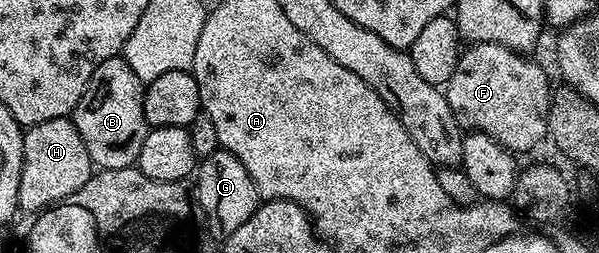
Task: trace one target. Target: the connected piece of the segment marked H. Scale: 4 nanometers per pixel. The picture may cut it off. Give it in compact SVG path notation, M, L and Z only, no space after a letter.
M70 118L41 121L26 128L23 133L23 164L17 189L19 211L38 213L54 203L61 203L65 197L77 193L93 173L93 164L81 133L77 133Z

